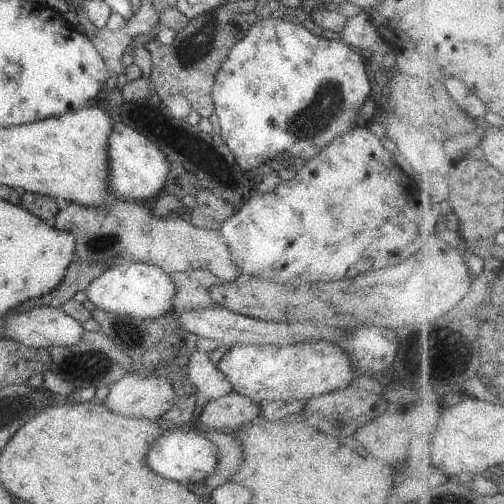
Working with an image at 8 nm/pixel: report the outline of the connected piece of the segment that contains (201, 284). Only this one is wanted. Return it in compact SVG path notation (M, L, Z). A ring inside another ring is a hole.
M190 269L168 275L176 289L176 296L171 300L172 311L175 313L215 306L208 291L221 281L213 274L202 269Z

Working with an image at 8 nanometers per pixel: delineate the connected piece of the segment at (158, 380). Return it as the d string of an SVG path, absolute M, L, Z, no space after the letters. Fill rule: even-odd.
M123 376L109 387L103 406L115 414L160 421L177 396L165 376Z

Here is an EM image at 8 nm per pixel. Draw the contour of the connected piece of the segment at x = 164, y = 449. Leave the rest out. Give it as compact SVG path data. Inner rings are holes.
M163 425L161 437L158 437L146 453L148 468L158 476L176 481L182 485L188 482L199 483L211 475L217 467L218 448L202 436L202 432L192 430L189 425L184 428Z

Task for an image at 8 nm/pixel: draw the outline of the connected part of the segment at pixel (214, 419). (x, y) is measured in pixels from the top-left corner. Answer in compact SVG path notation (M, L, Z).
M234 391L216 400L201 403L201 414L196 423L206 430L234 431L241 425L253 422L259 415L259 404Z

